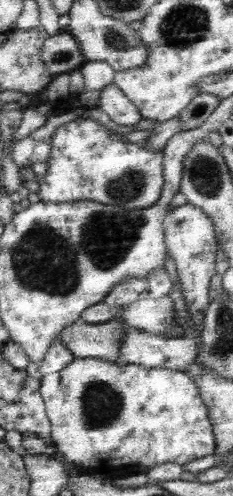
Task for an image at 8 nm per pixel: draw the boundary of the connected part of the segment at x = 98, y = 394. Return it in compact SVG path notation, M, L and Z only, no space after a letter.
M75 358L61 371L39 375L39 379L58 451L90 471L104 472L109 467L147 471L163 463L183 465L213 454L217 446L208 407L196 382L185 372Z

